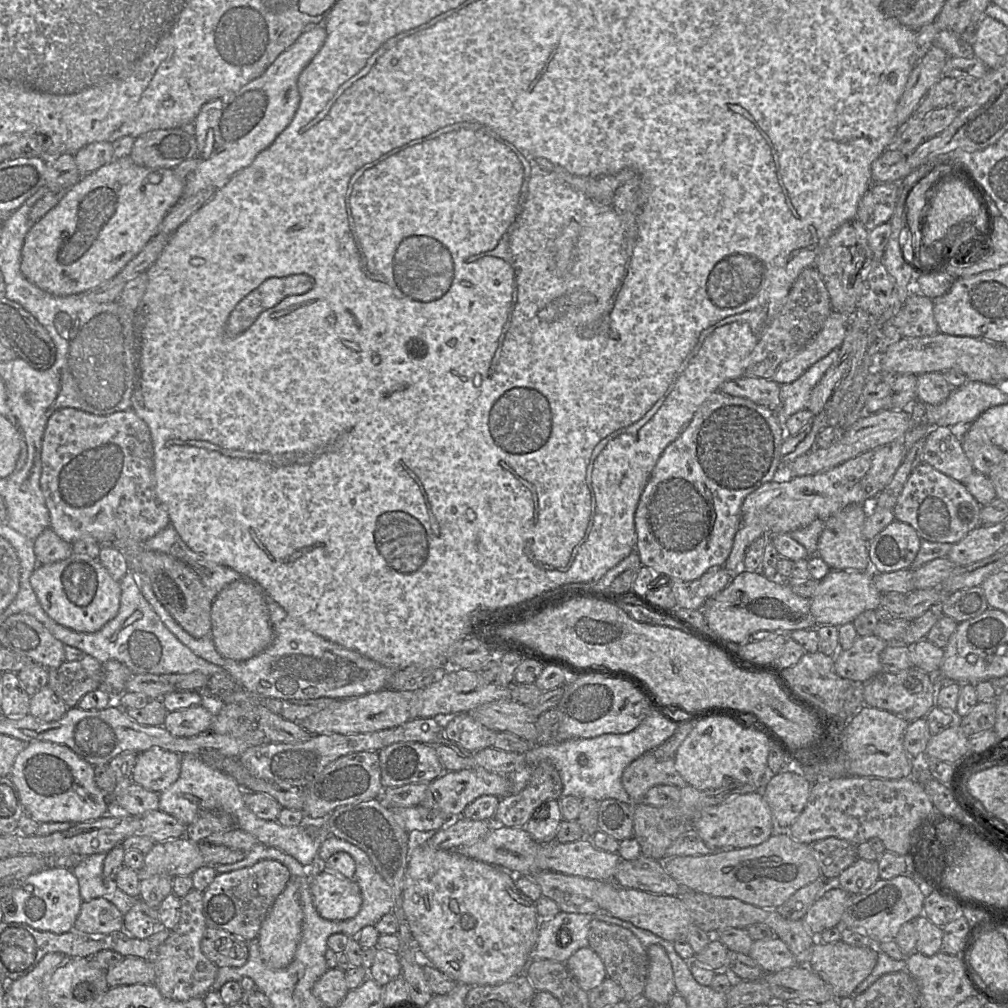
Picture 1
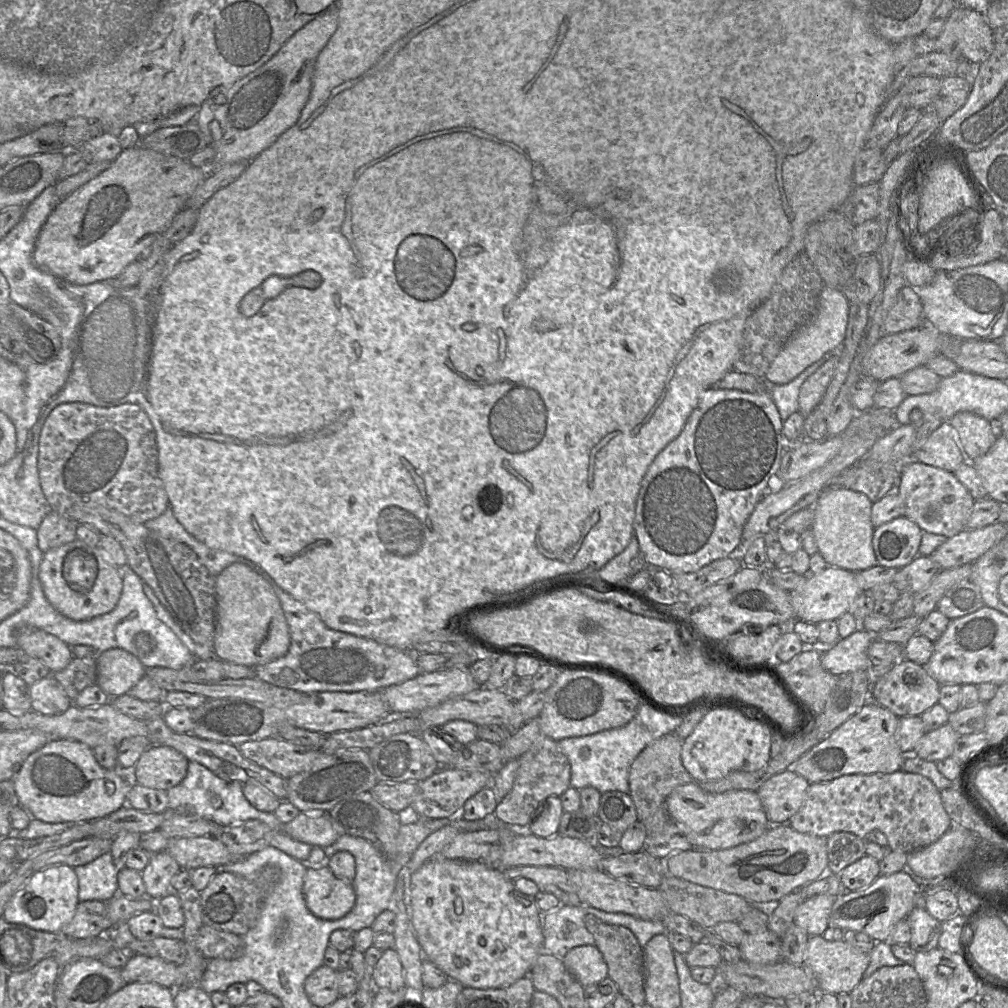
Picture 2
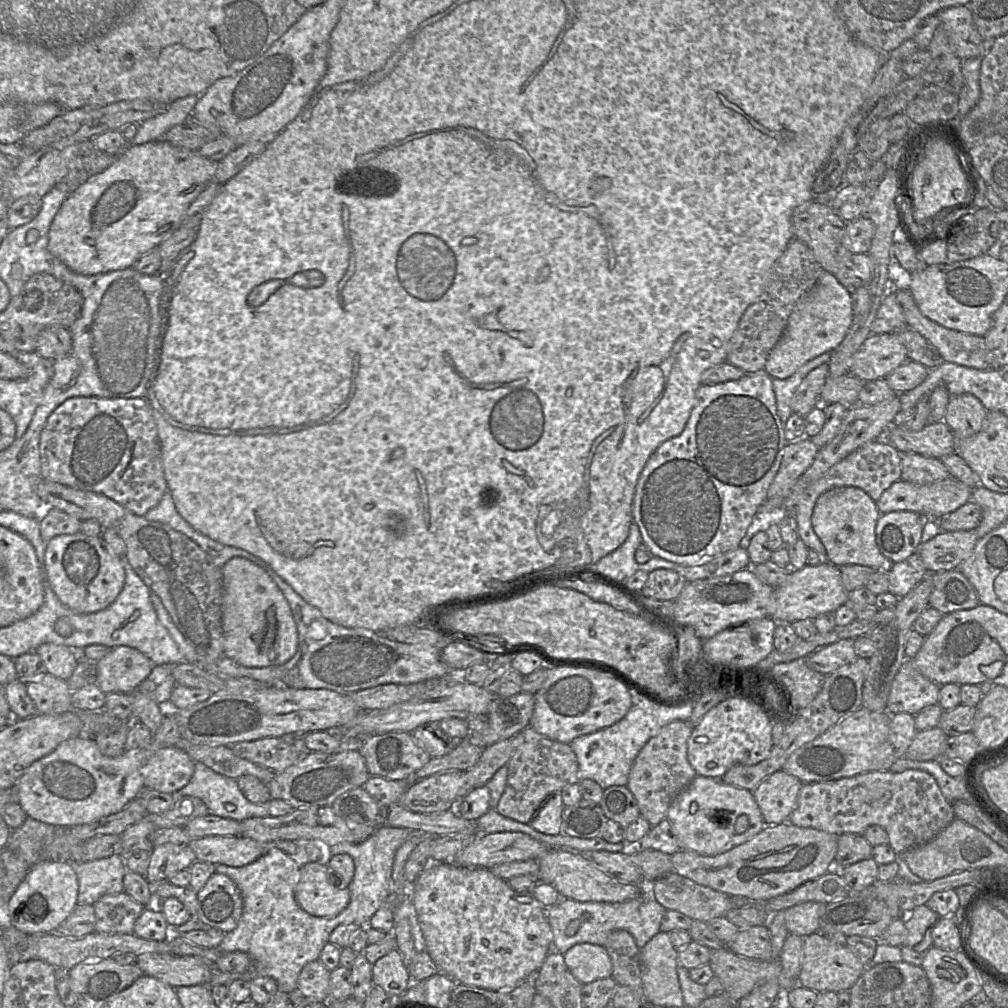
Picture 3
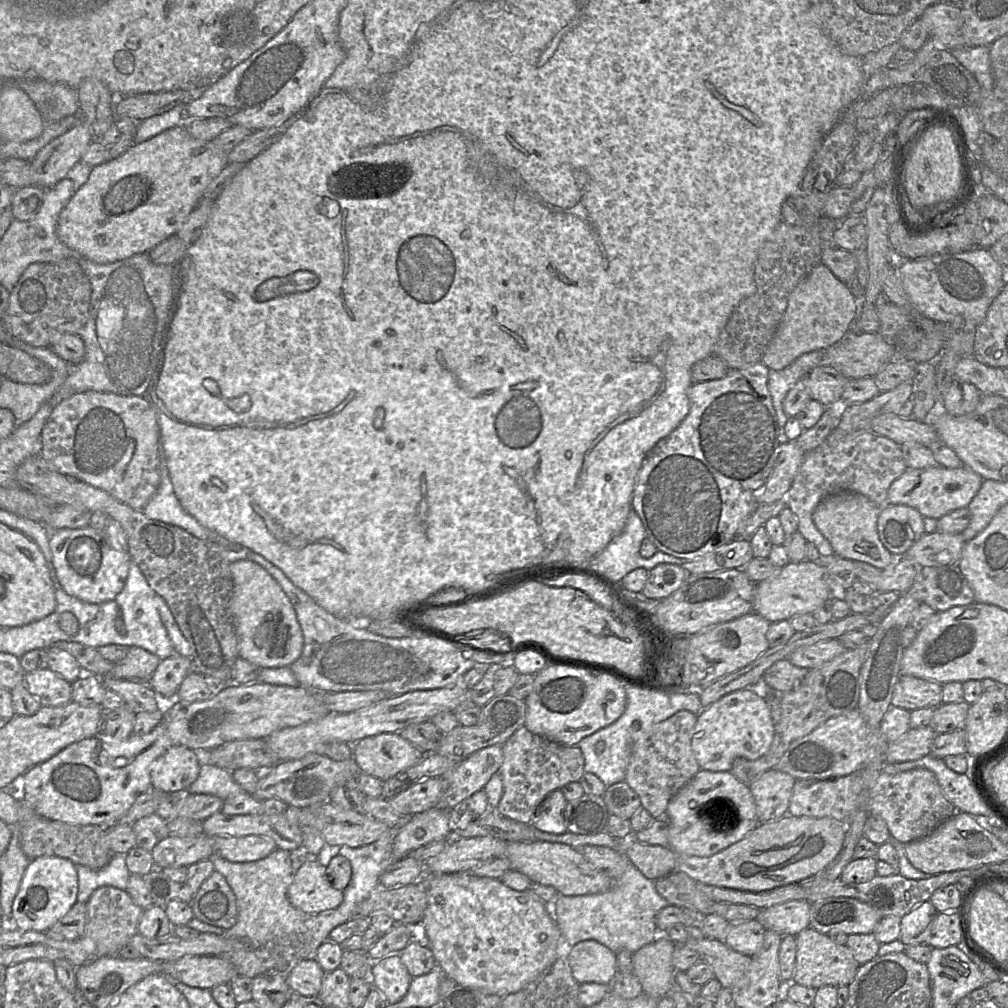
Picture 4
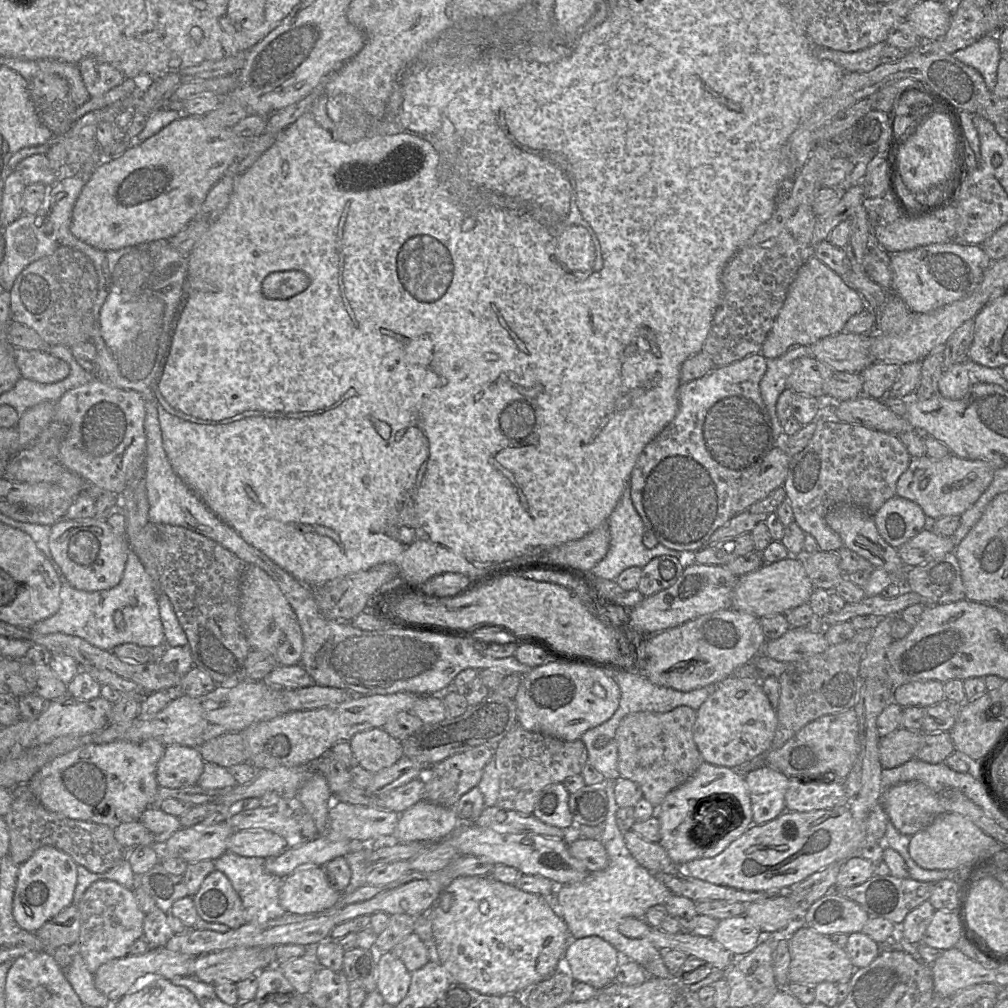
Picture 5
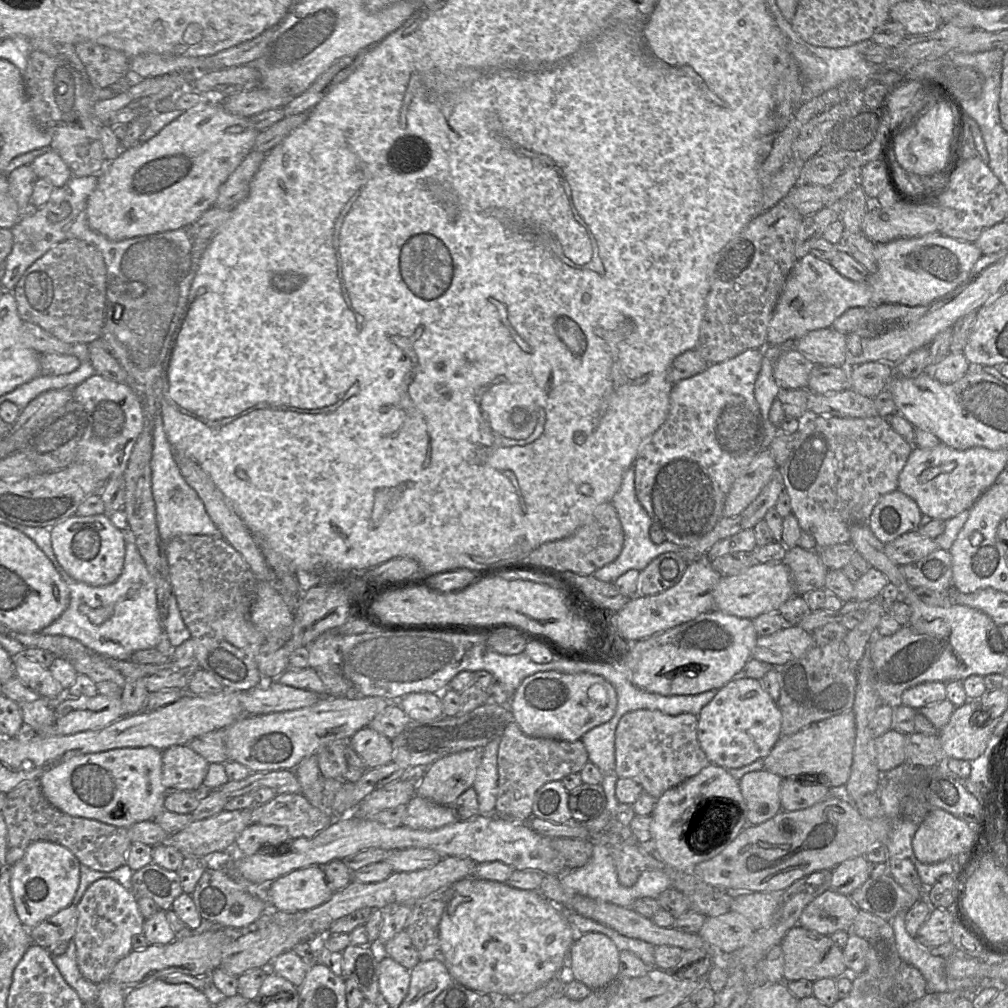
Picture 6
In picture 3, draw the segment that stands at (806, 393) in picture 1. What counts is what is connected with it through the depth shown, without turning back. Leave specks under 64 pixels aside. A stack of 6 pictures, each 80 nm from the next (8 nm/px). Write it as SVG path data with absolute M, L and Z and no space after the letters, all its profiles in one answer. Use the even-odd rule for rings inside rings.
M831 352L823 353L802 365L794 374L786 379L772 378L772 388L776 397L777 413L783 424L783 428L788 418L793 413L791 409L792 396L806 375L815 368L828 364Z

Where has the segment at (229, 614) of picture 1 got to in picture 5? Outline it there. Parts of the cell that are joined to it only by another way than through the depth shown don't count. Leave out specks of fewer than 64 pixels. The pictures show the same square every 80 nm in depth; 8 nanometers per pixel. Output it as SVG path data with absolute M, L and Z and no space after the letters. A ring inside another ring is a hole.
M253 564L246 565L241 577L239 615L251 650L270 653L281 666L300 664L303 639L296 615L274 580Z

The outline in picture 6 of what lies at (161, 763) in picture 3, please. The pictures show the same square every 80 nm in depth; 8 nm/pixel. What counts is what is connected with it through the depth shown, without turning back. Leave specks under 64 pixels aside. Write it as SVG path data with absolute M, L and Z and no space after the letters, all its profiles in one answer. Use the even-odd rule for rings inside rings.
M173 745L162 751L163 785L169 791L199 791L209 763L188 745Z

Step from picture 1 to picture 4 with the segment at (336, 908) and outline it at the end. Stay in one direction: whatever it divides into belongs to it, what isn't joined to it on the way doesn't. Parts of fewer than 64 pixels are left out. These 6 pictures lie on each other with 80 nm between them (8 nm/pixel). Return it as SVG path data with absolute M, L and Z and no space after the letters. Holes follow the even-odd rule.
M308 857L296 864L296 872L288 888L288 899L301 911L318 914L337 908L343 902L344 894L332 887L326 867L317 857Z

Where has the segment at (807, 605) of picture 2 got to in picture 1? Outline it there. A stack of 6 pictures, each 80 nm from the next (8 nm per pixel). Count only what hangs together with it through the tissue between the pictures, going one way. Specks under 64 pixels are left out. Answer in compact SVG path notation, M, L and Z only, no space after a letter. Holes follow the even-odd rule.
M832 570L819 581L815 594L809 599L811 613L817 625L834 625L853 622L866 610L881 606L881 592L873 582L873 571Z

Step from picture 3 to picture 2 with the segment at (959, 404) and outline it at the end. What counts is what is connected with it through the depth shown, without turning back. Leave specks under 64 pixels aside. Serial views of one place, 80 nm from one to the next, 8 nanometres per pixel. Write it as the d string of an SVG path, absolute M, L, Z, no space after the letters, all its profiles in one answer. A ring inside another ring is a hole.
M971 412L955 414L949 424L968 461L984 455L996 441L997 430L993 426L994 422Z

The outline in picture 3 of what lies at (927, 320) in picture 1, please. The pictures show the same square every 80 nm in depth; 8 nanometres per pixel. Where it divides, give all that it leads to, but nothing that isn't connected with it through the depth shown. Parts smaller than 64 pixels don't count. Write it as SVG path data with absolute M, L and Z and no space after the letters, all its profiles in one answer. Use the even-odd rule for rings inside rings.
M890 289L876 312L870 325L872 334L891 334L907 327L901 305L895 295L895 290Z

